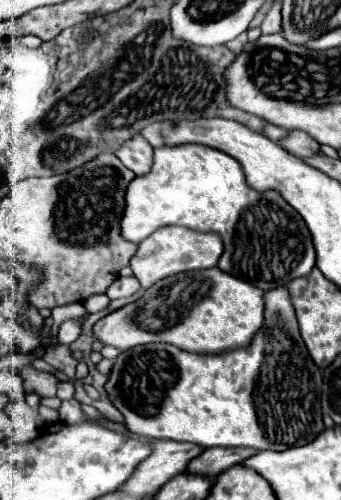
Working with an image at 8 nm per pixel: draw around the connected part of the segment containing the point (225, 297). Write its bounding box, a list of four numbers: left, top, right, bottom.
[93,267,265,355]

